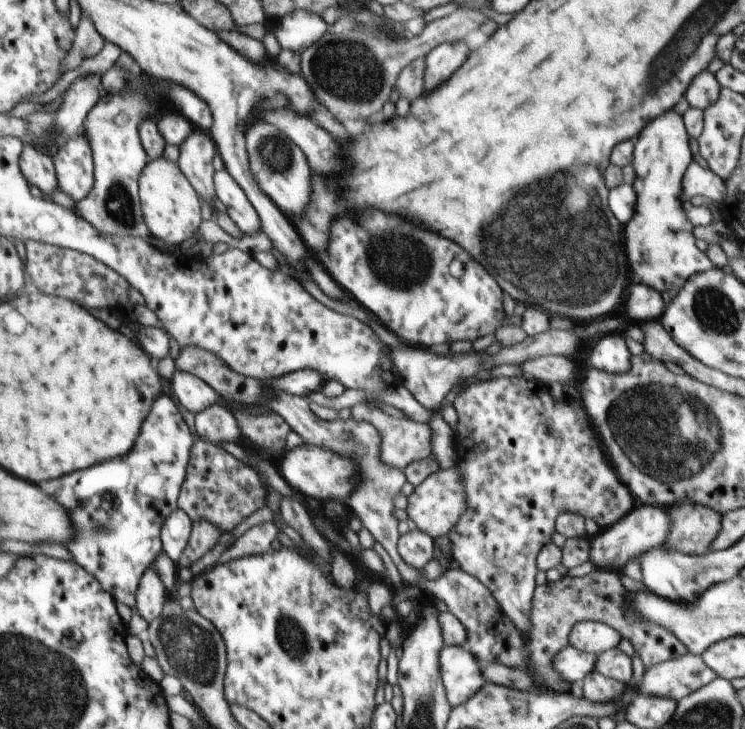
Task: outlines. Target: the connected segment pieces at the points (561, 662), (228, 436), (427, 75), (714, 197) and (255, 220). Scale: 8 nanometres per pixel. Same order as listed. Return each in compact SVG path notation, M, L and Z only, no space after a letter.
M568 645L554 656L552 666L562 676L562 680L573 683L584 680L587 674L594 671L597 660L598 655L582 652Z
M220 405L197 414L195 428L200 438L217 445L235 442L241 435L241 427L233 411Z
M464 40L442 43L433 48L426 56L426 72L424 72L424 88L432 92L442 86L448 78L462 66L468 58L470 49Z
M697 162L689 166L685 173L685 194L687 200L693 196L703 196L705 200L723 204L726 198L725 181L710 168L703 168Z
M223 169L214 173L214 188L216 197L226 206L230 218L242 234L250 236L261 233L261 219L257 209L229 171Z

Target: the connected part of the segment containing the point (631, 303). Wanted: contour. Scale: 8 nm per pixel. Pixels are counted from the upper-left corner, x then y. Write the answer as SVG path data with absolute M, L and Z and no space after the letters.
M646 284L630 286L630 297L626 302L626 314L634 322L658 321L664 316L664 300L660 292L656 292Z

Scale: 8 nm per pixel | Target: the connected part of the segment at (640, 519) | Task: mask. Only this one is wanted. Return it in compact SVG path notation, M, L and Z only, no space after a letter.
M640 504L633 513L629 513L616 525L609 526L595 535L590 562L594 569L622 572L628 562L640 558L647 550L666 545L671 529L672 523L667 508Z

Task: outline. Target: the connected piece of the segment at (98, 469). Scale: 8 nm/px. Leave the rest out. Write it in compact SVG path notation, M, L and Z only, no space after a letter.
M164 395L158 398L154 404L154 412L146 420L145 429L134 450L126 454L126 458L114 458L110 462L98 464L90 470L80 470L78 474L70 474L66 478L42 482L44 490L58 499L70 510L74 524L76 524L76 538L68 542L74 560L81 563L102 582L106 590L114 595L119 602L129 604L134 608L134 616L130 623L129 632L142 640L151 638L149 630L152 624L142 616L138 610L138 591L141 582L150 566L153 566L157 558L165 552L165 542L162 538L162 530L166 522L180 510L180 497L186 479L189 477L191 464L193 462L195 441L192 430L182 416L178 404L172 400L172 396Z

